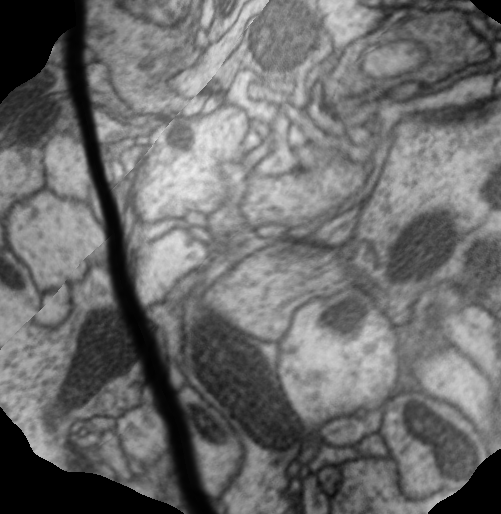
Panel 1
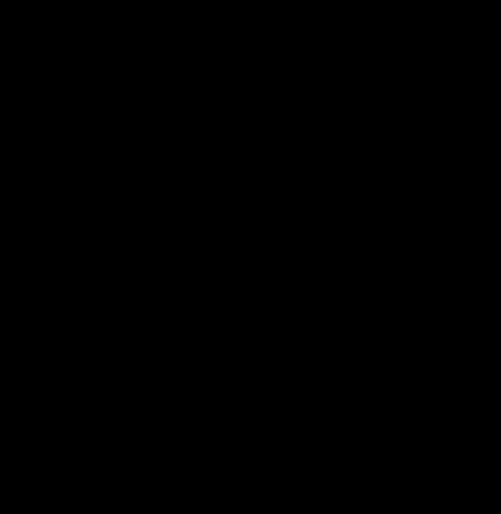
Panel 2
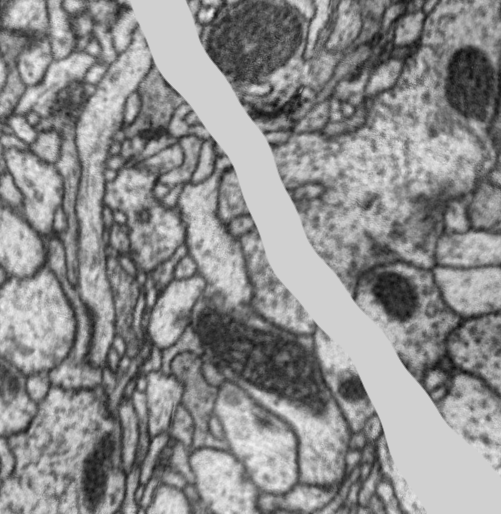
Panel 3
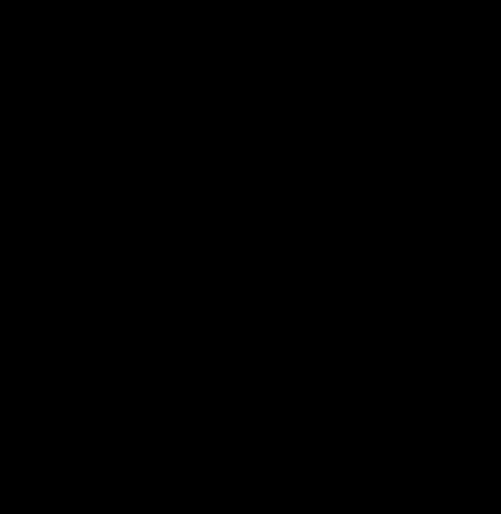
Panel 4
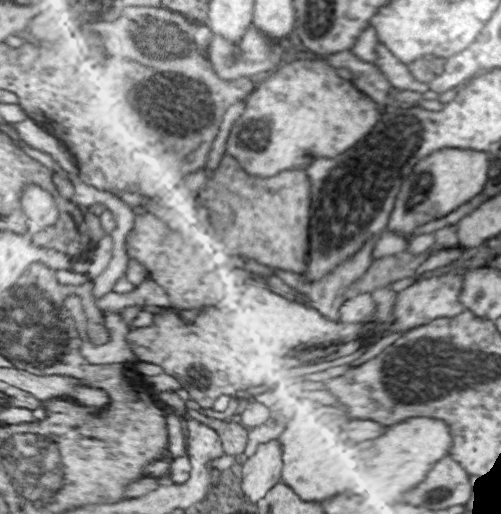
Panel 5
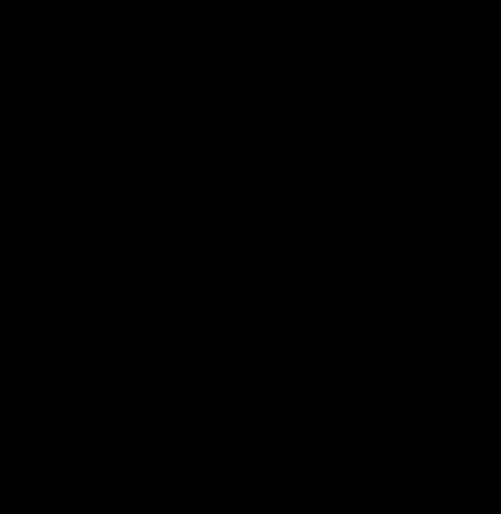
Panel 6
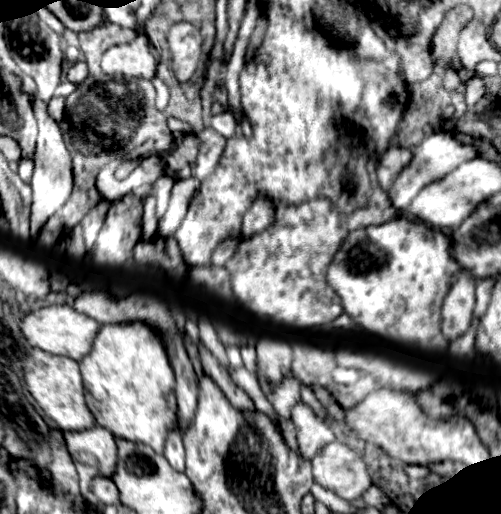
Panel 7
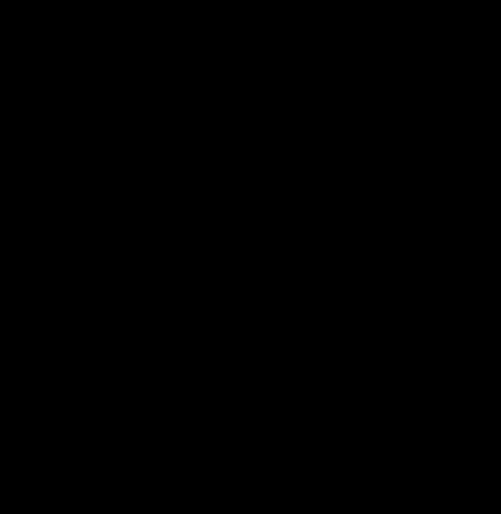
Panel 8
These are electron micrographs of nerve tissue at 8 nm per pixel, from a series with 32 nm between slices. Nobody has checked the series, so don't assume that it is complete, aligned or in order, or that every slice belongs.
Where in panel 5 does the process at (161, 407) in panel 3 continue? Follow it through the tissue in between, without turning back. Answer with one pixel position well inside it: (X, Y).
(360, 310)

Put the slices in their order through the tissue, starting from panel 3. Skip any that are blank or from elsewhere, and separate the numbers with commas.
3, 7, 1, 5

